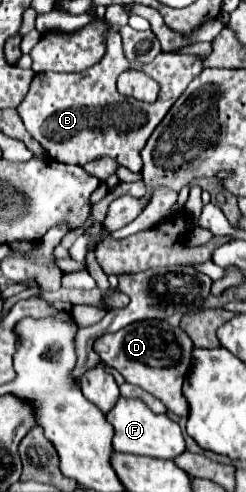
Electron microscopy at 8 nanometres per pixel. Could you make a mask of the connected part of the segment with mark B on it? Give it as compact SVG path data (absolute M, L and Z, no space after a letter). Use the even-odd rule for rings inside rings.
M108 32L106 46L106 56L88 70L76 74L36 74L28 96L24 98L22 106L18 106L18 114L32 138L36 138L56 162L84 166L96 158L110 156L120 166L126 166L132 172L142 172L142 146L154 128L162 122L164 114L186 90L188 82L202 72L202 58L186 54L160 54L148 64L138 60L128 61L122 52L122 40L114 32ZM128 69L142 70L160 84L158 102L144 104L134 102L134 98L122 98L118 94L117 79Z

